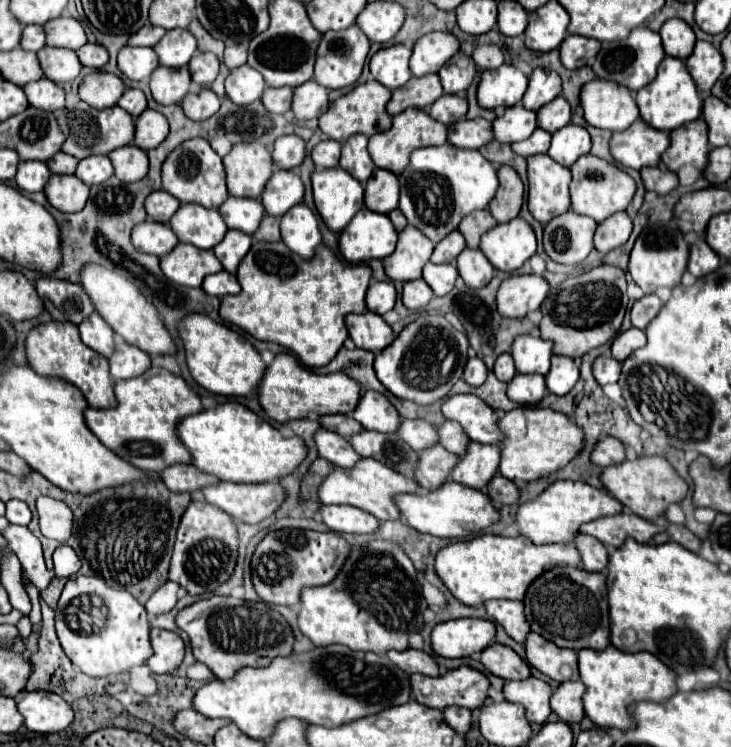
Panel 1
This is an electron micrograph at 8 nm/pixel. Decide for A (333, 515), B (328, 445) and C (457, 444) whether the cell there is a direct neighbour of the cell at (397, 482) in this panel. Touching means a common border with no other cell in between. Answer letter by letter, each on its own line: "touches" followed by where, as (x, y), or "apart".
A: touches (355, 507)
B: touches (346, 467)
C: apart

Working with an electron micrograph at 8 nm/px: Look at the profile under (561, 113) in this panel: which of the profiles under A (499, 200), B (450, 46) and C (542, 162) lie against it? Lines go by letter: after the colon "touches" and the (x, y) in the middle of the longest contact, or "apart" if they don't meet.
A: apart
B: apart
C: apart

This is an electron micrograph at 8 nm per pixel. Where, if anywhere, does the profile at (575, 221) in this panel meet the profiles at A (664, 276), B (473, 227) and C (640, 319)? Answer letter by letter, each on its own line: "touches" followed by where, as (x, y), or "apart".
A: apart
B: apart
C: apart

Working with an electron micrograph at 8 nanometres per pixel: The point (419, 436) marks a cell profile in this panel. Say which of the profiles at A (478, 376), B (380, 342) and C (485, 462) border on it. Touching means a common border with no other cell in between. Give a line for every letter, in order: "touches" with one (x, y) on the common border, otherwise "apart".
A: apart
B: apart
C: apart

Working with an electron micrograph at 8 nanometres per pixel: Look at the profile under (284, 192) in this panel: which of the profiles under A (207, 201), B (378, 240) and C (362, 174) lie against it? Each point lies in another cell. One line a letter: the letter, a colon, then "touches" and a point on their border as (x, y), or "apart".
A: apart
B: apart
C: apart

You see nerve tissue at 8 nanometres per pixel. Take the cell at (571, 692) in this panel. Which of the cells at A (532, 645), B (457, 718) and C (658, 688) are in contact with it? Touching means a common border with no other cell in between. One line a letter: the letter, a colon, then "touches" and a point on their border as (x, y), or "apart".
A: touches (569, 680)
B: apart
C: touches (582, 695)

